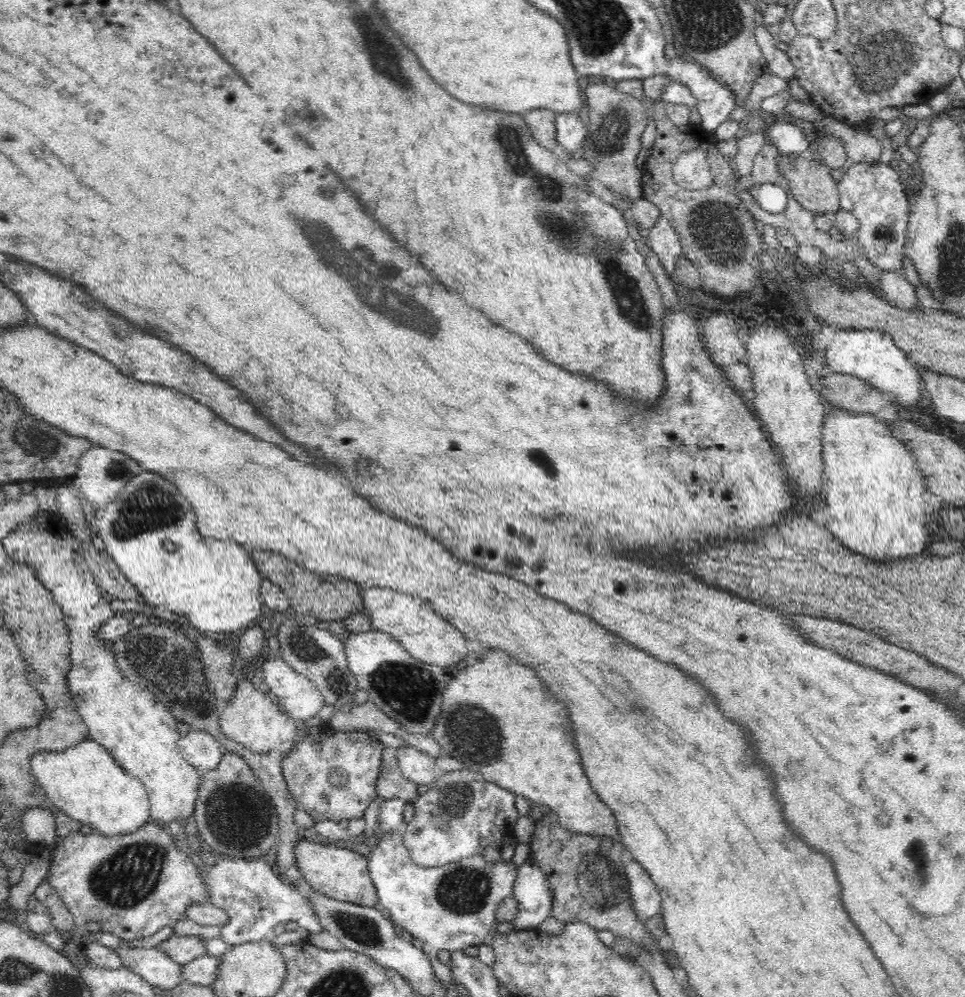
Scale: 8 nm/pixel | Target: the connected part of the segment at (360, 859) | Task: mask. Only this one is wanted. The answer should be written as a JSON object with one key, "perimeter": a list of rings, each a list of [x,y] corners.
{"perimeter":[[[299,838],[295,849],[295,863],[309,886],[328,898],[353,902],[360,906],[378,907],[377,890],[370,878],[368,859],[364,855],[346,848]]]}

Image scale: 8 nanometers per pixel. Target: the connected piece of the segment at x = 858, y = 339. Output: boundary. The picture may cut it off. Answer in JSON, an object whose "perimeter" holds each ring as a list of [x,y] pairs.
{"perimeter":[[[838,329],[833,341],[824,349],[824,355],[831,372],[858,377],[882,392],[894,395],[895,405],[902,410],[916,405],[923,397],[923,381],[919,370],[909,361],[907,354],[894,344],[887,332]]]}

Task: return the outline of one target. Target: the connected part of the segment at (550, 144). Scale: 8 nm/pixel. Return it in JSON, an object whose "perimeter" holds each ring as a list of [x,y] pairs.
{"perimeter":[[[534,109],[522,114],[532,136],[542,147],[558,151],[556,116],[557,113],[548,109]]]}

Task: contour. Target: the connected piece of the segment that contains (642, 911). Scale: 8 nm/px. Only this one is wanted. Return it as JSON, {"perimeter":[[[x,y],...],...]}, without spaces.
{"perimeter":[[[633,858],[626,861],[625,873],[629,884],[629,893],[633,902],[633,911],[640,920],[650,920],[661,913],[661,893],[646,872]]]}

